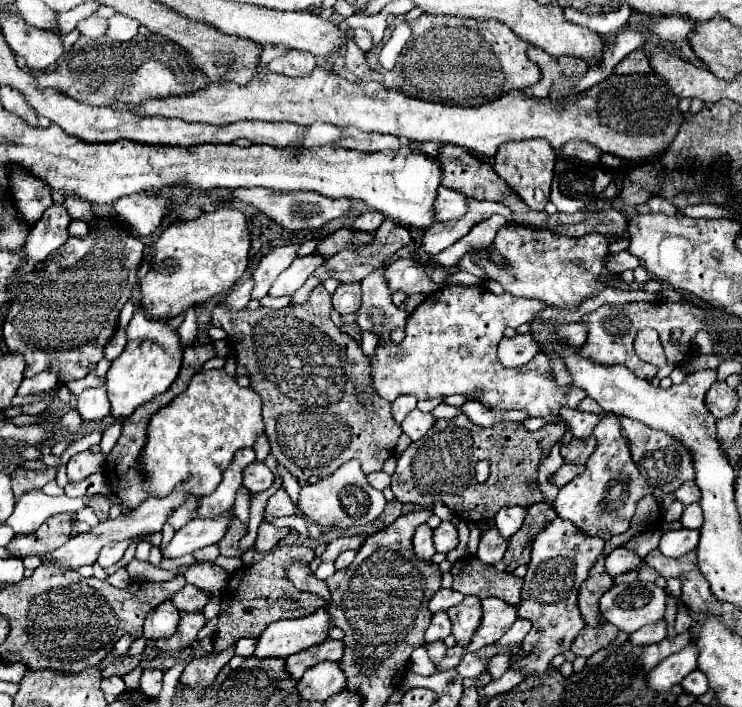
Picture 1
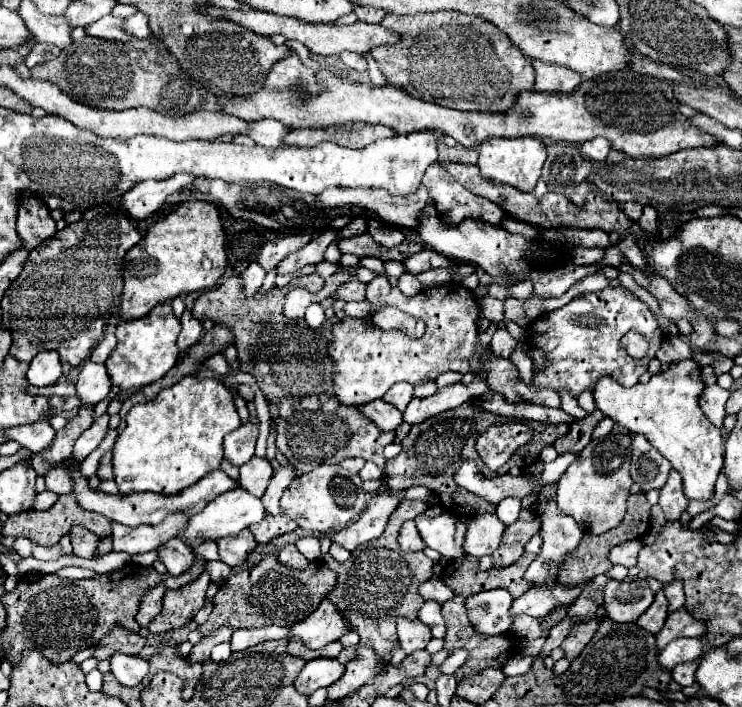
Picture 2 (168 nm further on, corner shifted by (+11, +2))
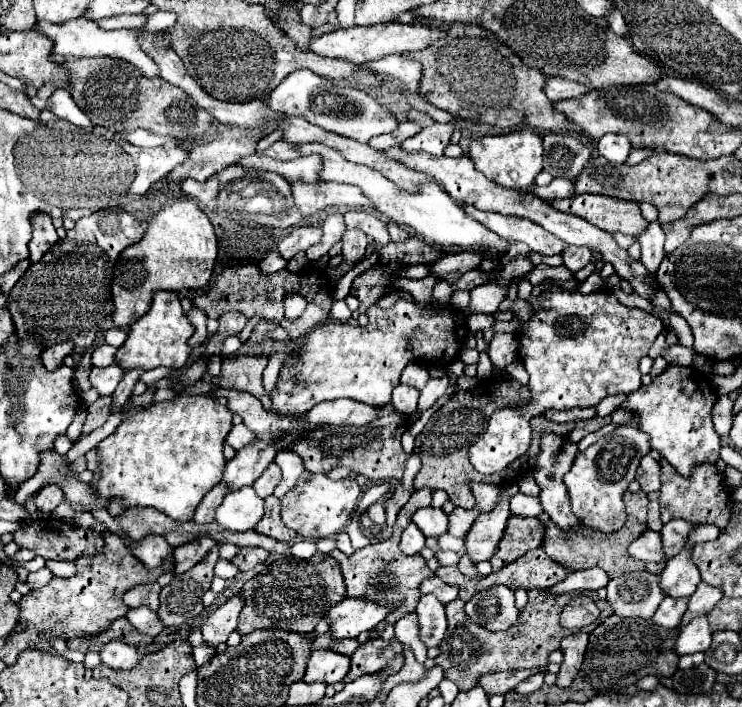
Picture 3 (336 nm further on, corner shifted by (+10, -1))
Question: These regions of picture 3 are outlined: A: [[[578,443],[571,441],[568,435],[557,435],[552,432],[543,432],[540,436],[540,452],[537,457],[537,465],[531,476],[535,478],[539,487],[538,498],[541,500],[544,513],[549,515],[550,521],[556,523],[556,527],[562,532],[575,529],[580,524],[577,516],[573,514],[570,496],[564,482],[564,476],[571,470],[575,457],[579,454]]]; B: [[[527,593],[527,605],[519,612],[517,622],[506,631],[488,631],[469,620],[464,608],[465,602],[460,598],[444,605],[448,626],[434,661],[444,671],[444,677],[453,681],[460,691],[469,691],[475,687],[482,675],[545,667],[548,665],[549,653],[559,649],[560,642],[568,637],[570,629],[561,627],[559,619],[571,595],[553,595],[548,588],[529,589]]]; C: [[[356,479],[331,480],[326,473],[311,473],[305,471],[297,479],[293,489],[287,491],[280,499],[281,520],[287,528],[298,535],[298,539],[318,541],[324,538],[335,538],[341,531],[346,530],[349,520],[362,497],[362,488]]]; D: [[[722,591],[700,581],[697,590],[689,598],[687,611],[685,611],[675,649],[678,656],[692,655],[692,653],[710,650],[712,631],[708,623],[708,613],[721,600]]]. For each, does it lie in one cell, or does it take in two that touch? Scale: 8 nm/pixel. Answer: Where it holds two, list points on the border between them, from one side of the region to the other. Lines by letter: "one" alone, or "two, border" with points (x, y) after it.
A: one
B: one
C: one
D: two, border (707, 616), (697, 615), (679, 629)

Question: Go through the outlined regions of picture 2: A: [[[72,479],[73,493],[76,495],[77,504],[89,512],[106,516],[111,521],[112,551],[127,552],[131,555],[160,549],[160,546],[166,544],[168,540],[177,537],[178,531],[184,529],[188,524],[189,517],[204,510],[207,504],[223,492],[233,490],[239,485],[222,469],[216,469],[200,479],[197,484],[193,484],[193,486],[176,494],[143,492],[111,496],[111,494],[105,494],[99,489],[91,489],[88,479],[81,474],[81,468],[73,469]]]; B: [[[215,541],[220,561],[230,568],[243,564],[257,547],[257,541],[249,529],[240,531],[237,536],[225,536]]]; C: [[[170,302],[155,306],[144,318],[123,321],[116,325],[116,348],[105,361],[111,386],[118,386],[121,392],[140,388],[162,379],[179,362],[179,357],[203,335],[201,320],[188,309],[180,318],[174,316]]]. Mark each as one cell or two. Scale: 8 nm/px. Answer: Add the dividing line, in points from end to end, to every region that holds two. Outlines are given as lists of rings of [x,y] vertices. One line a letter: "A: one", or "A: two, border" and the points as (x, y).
A: two, border (188, 517), (180, 512), (171, 513), (155, 525), (137, 523), (130, 526), (111, 522)
B: one
C: two, border (179, 318), (180, 329), (177, 333), (176, 346), (181, 354)

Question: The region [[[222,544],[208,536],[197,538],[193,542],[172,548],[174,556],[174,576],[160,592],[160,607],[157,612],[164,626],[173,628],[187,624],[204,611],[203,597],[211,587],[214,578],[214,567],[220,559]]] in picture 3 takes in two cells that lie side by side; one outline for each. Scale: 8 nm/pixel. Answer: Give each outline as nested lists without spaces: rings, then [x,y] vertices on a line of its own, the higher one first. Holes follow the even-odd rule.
[[[205,536],[205,538],[197,538],[193,542],[172,548],[174,574],[184,573],[191,567],[197,566],[197,563],[203,560],[214,545],[216,545],[215,539]]]
[[[216,543],[203,560],[197,563],[197,566],[191,567],[189,571],[185,571],[184,573],[174,574],[173,580],[168,585],[165,585],[165,587],[162,587],[160,592],[160,607],[156,613],[158,613],[158,617],[164,626],[180,627],[189,623],[190,620],[199,616],[204,611],[202,600],[205,592],[211,587],[211,582],[214,578],[214,567],[220,559],[221,546],[221,543]]]

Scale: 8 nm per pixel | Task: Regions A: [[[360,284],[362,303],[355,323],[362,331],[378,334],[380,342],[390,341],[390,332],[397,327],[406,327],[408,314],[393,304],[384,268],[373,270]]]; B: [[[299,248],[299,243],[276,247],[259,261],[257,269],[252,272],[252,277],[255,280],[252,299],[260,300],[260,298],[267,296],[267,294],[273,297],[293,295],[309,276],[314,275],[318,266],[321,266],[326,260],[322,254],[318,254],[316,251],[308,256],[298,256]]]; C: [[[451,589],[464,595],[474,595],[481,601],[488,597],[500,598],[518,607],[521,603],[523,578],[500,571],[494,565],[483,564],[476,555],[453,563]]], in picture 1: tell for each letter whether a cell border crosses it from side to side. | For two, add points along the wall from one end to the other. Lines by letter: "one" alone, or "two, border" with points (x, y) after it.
A: one
B: two, border (298, 257), (274, 280), (268, 289), (268, 293)
C: one

